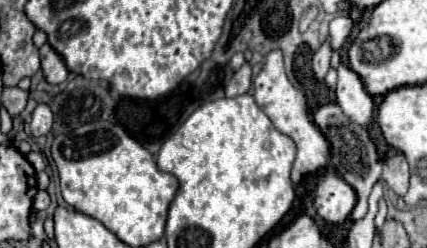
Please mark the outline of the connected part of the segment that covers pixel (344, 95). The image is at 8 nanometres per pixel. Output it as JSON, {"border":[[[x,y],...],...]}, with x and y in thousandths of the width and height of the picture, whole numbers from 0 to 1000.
{"border":[[[799,254],[789,270],[789,286],[794,286],[789,359],[785,359],[789,415],[803,431],[803,448],[817,480],[859,512],[869,496],[874,431],[878,431],[869,383],[855,367],[855,343],[845,335],[845,310],[817,262]]]}

